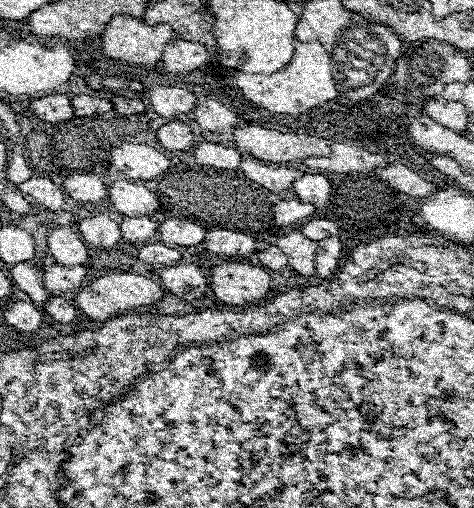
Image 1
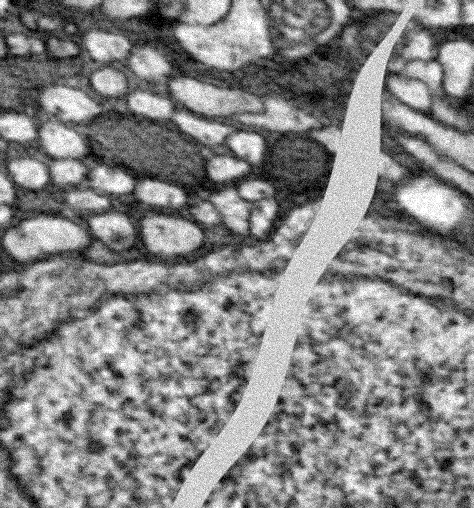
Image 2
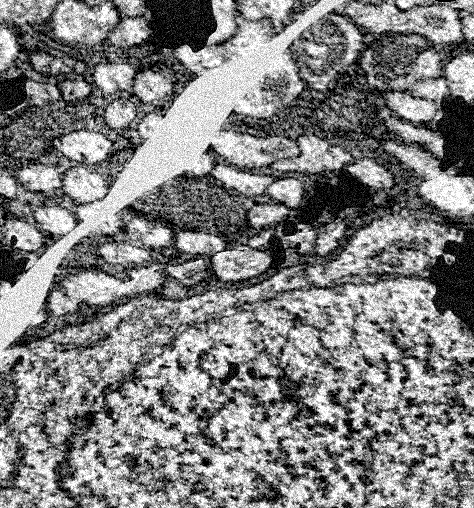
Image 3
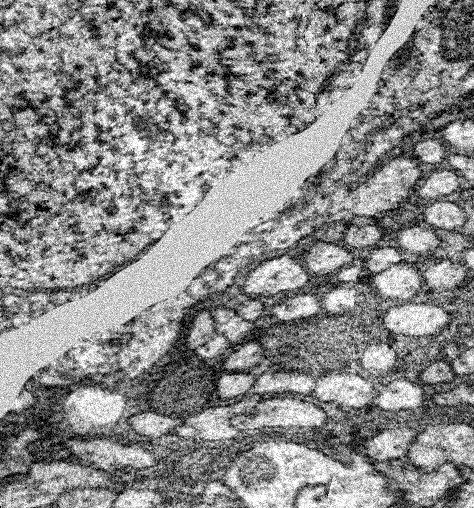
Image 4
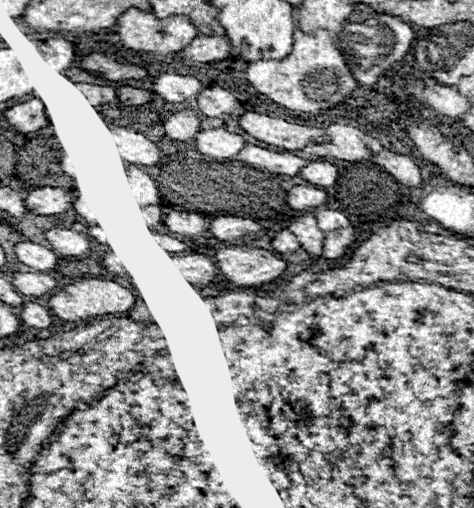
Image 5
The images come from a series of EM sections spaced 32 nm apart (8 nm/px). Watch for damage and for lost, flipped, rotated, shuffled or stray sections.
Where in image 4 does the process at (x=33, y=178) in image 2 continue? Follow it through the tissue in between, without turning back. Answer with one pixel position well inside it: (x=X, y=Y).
(x=420, y=241)

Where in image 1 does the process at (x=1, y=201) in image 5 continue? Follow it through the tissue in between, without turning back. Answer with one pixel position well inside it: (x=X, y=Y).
(x=49, y=195)

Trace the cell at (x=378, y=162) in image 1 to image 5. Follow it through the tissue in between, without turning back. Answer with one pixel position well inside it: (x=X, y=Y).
(x=347, y=143)

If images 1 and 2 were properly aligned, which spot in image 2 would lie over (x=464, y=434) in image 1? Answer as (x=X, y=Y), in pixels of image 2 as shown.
(x=437, y=416)

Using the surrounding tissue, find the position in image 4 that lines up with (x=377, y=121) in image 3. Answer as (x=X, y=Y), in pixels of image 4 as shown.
(x=157, y=473)

